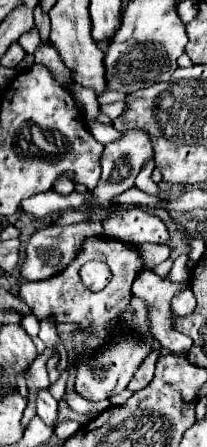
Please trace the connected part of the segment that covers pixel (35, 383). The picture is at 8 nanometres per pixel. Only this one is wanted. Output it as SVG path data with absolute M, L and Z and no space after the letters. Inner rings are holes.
M47 347L42 355L37 356L35 361L24 374L29 390L28 405L23 413L22 426L27 427L30 420L36 415L35 398L41 389L49 388L50 381L46 368L46 360L53 353L53 347Z

